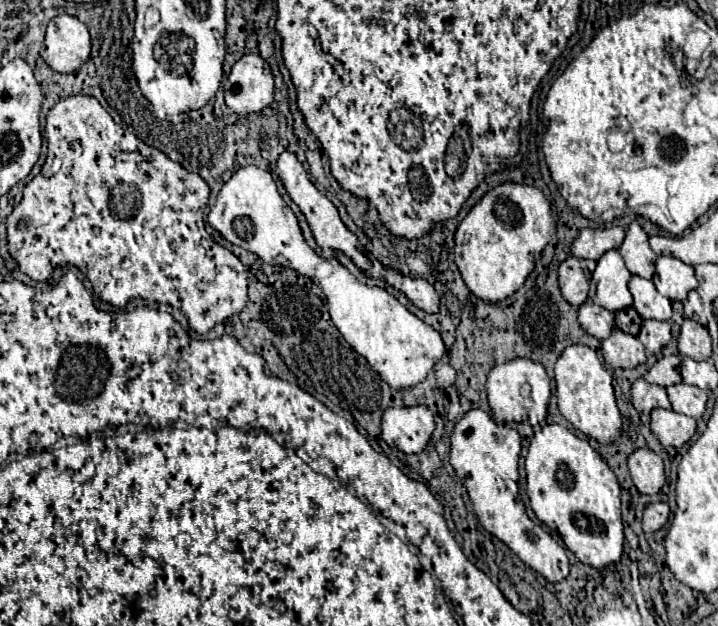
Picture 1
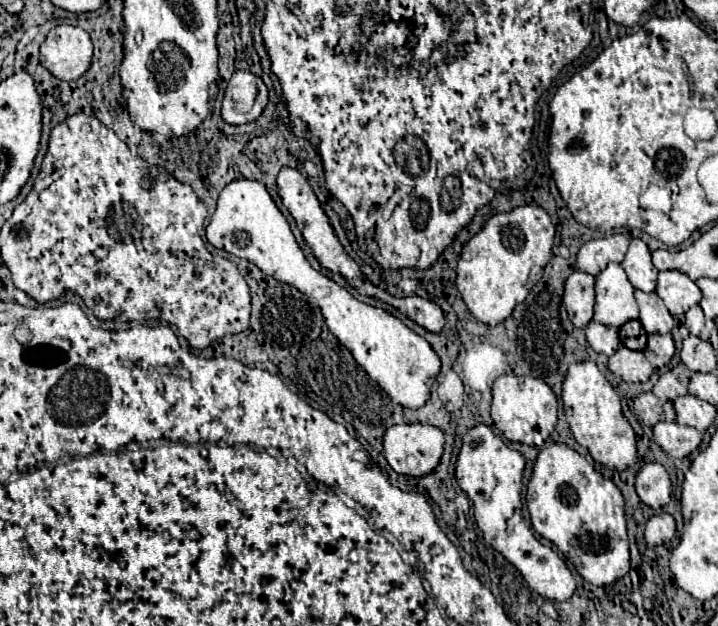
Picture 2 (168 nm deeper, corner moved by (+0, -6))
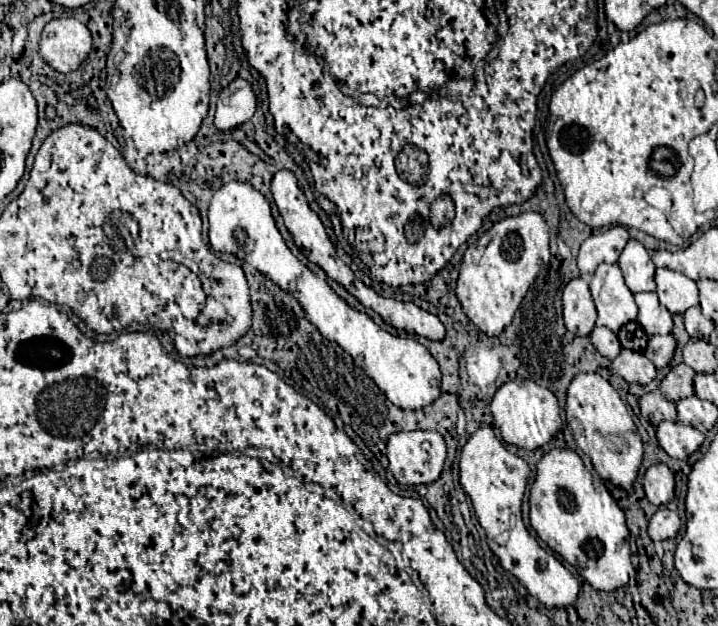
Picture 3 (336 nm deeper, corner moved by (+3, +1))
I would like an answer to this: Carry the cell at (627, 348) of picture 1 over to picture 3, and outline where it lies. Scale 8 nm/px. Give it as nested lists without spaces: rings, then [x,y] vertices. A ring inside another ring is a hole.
[[[623,349],[619,357],[613,359],[611,369],[615,375],[623,377],[627,383],[637,383],[637,385],[647,385],[657,375],[655,365],[643,353],[629,351],[629,349]]]

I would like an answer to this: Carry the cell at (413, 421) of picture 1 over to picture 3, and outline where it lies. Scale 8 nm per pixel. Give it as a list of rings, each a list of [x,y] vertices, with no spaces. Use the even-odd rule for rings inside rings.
[[[401,431],[393,433],[387,441],[389,469],[401,485],[427,485],[441,477],[447,451],[445,441],[437,431]]]

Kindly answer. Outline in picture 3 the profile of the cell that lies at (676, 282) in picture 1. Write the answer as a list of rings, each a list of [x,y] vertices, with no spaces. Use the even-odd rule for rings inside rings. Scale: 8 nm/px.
[[[671,269],[655,271],[657,295],[661,305],[669,309],[669,313],[685,313],[689,307],[699,305],[699,291],[695,281],[685,277],[683,273]]]

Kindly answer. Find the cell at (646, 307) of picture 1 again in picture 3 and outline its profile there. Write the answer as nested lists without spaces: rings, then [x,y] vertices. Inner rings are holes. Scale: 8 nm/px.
[[[637,293],[635,303],[639,307],[637,321],[643,325],[647,335],[669,335],[673,329],[671,313],[661,307],[655,293]]]

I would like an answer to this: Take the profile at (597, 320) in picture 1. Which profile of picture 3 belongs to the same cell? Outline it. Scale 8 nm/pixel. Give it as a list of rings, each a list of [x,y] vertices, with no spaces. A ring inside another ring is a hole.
[[[595,327],[591,331],[591,343],[603,357],[609,357],[609,359],[615,359],[621,351],[621,343],[619,343],[617,335],[613,331],[609,331],[607,327]]]

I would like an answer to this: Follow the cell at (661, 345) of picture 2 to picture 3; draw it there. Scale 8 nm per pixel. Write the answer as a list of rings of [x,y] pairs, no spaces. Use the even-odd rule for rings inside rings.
[[[655,335],[655,337],[649,337],[649,345],[645,349],[645,357],[657,367],[657,369],[663,369],[669,365],[669,361],[673,359],[673,353],[675,353],[675,339],[673,335]]]

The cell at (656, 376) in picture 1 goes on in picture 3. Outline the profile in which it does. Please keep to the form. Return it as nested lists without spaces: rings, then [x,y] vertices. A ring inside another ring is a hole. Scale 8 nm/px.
[[[685,363],[675,365],[667,373],[667,377],[661,381],[663,397],[669,401],[681,401],[685,397],[695,395],[693,393],[693,377],[695,377],[695,371],[691,367],[687,367]]]

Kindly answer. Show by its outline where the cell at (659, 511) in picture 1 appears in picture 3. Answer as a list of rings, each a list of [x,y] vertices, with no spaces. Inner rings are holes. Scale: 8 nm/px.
[[[661,507],[659,511],[655,511],[649,521],[649,537],[653,541],[671,539],[679,533],[679,529],[681,529],[679,515],[667,507]]]

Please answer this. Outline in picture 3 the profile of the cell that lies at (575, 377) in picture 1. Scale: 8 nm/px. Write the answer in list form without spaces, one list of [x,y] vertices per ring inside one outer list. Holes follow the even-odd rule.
[[[597,373],[577,375],[567,391],[567,427],[575,437],[579,447],[589,453],[589,459],[601,479],[611,481],[615,487],[631,493],[633,483],[643,461],[643,441],[637,427],[621,401],[619,393]]]

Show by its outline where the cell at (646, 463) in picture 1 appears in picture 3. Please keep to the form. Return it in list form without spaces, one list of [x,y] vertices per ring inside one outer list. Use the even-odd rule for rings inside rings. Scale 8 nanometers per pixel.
[[[663,463],[651,465],[643,477],[643,489],[653,505],[665,505],[675,497],[675,475]]]

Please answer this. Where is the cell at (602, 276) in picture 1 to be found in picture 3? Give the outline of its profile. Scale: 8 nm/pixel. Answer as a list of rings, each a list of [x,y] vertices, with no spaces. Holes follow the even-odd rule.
[[[601,263],[589,279],[589,289],[597,307],[597,325],[617,333],[625,323],[637,317],[633,293],[627,289],[617,265]]]

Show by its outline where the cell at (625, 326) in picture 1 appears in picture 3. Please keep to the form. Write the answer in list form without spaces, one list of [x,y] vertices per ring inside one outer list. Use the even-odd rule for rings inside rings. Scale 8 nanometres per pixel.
[[[631,321],[631,323],[621,327],[619,341],[621,341],[621,347],[637,351],[637,353],[643,353],[647,347],[647,335],[637,321]]]

